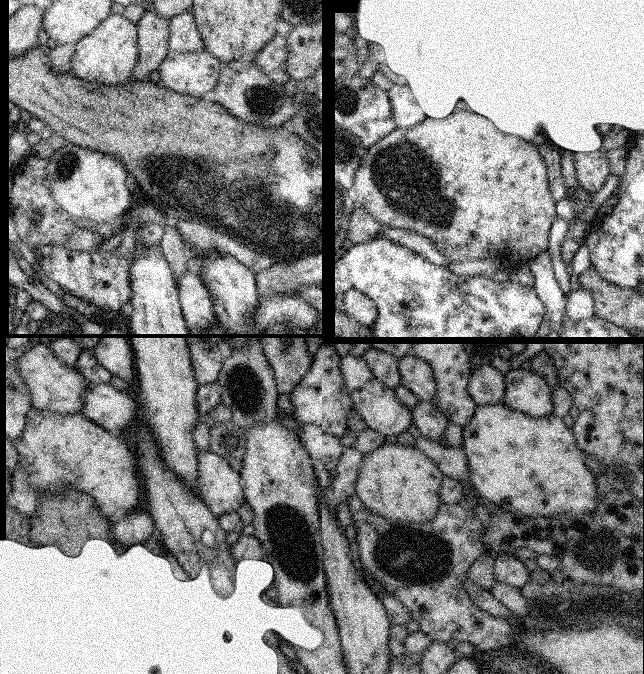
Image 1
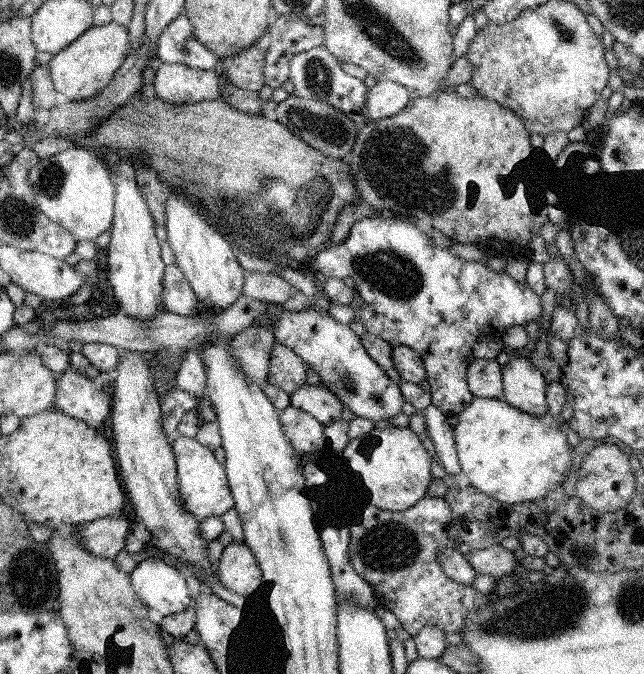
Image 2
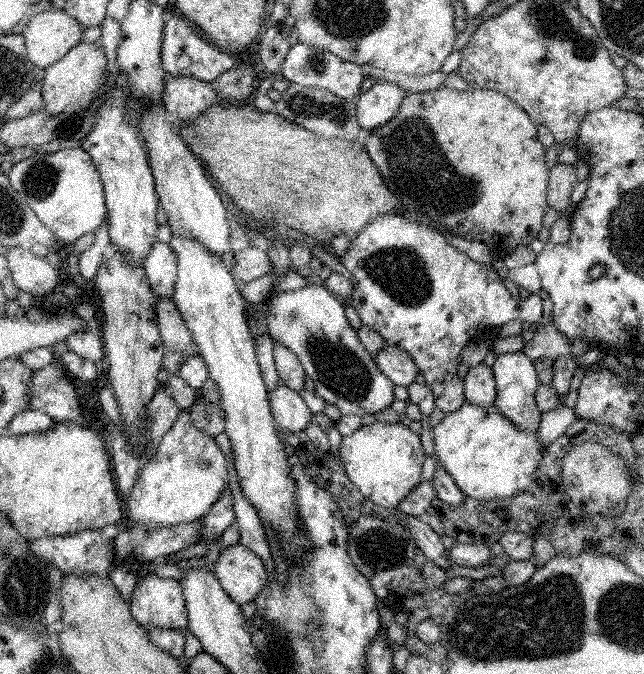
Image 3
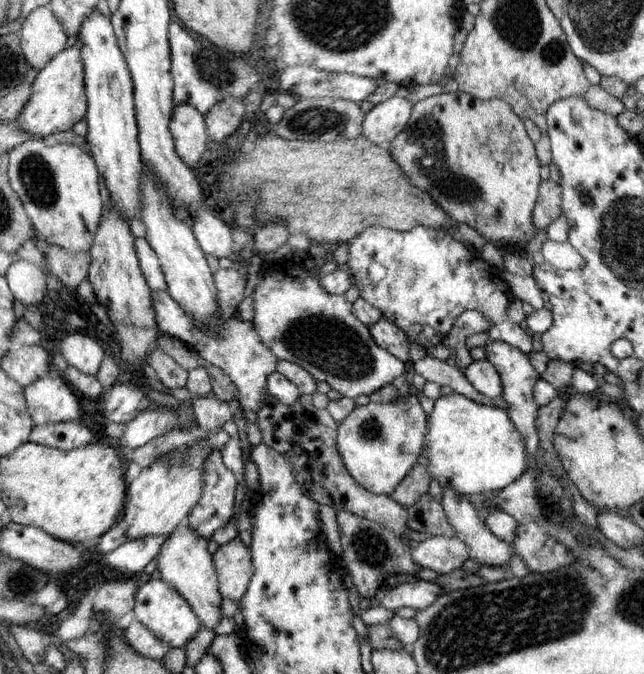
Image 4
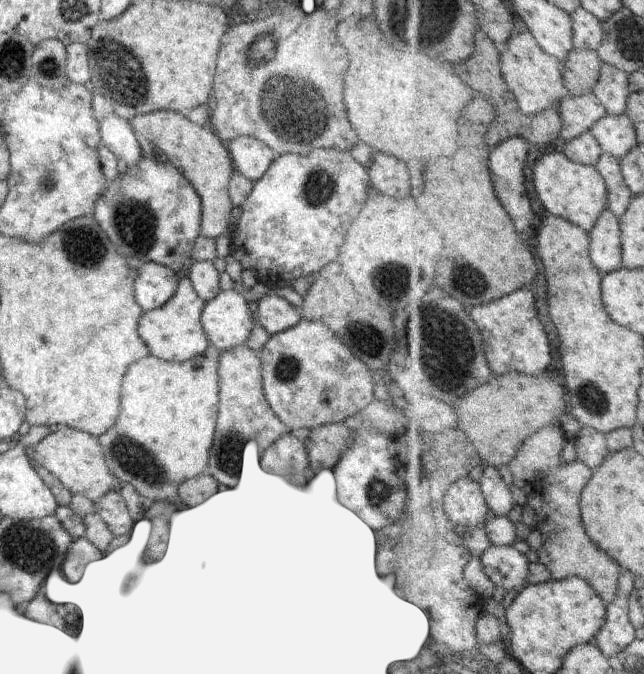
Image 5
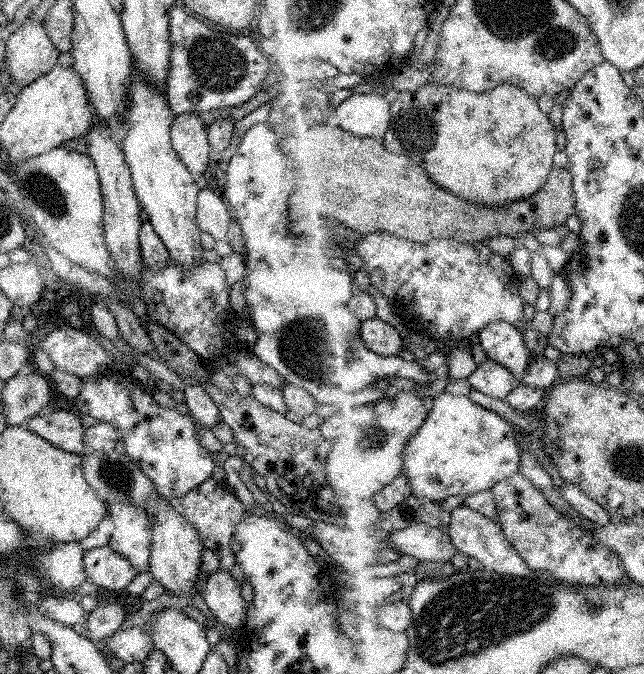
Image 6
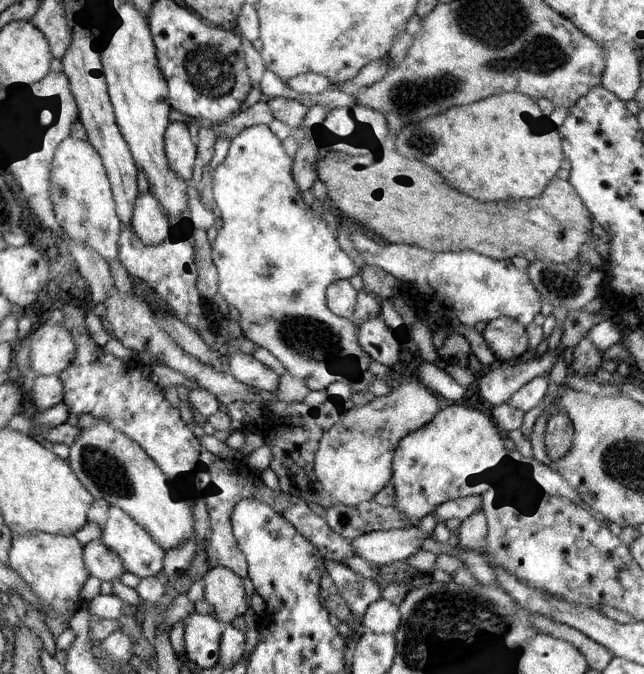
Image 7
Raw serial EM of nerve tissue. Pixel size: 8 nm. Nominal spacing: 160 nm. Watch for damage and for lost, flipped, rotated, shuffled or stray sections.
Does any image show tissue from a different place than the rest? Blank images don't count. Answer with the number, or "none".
5

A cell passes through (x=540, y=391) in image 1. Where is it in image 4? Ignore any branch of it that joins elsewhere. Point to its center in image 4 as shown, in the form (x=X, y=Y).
(x=518, y=374)

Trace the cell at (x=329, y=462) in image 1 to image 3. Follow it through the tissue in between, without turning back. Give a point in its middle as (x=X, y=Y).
(x=291, y=411)

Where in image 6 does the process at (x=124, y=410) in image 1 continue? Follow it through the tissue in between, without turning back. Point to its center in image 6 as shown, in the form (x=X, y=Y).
(x=26, y=397)

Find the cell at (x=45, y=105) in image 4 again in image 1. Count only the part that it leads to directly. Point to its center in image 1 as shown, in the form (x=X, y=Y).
(x=109, y=56)

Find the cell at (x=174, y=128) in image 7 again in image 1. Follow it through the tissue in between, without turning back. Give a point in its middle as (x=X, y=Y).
(x=195, y=74)

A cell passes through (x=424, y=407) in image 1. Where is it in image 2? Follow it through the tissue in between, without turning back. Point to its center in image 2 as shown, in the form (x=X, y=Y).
(x=442, y=434)

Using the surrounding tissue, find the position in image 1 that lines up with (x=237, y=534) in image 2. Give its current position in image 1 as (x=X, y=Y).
(x=242, y=535)

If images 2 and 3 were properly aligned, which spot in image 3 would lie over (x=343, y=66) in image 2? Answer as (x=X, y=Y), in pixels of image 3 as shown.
(x=347, y=59)

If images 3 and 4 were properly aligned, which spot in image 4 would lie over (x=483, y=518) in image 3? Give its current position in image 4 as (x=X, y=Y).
(x=485, y=512)

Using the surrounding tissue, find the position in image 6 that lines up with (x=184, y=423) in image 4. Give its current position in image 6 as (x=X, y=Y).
(x=177, y=439)

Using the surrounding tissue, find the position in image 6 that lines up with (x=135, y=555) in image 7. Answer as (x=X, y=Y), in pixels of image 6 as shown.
(x=131, y=564)

